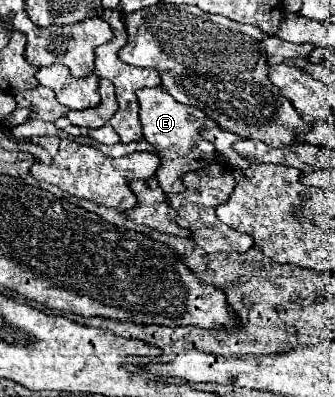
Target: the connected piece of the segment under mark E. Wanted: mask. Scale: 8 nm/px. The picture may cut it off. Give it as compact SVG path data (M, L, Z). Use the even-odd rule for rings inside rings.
M159 86L137 90L137 98L139 98L139 106L141 106L139 118L143 124L143 136L149 144L153 144L163 154L161 166L155 176L157 176L163 192L177 194L183 190L181 176L215 162L215 146L199 134L199 128L205 126L207 116L205 116L205 112L201 112L195 106L179 104L173 96L163 92Z

